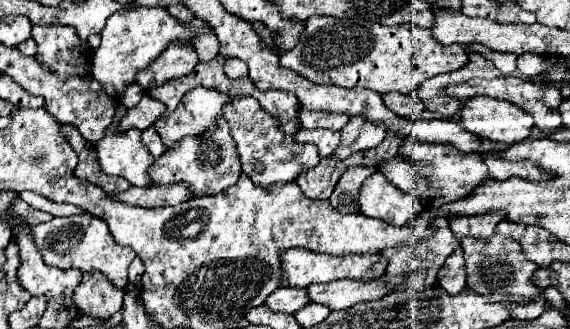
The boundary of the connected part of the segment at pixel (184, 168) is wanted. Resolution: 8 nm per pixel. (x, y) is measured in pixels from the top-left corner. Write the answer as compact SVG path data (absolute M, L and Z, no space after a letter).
M225 120L217 122L215 132L179 140L171 150L167 150L161 158L157 158L155 164L151 164L149 168L149 178L153 186L185 182L189 184L193 198L225 192L229 186L237 184L239 176L241 176L241 162L239 162L235 142L229 134L229 126Z

